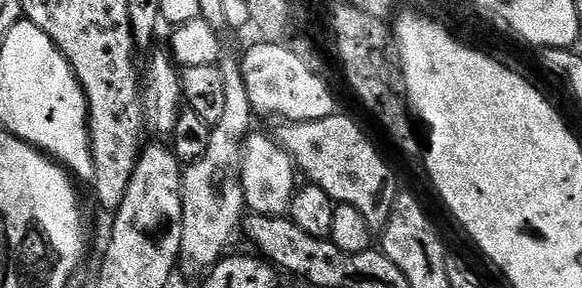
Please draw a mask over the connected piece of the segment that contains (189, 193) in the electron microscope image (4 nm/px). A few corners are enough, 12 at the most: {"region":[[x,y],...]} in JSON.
{"region":[[222,57],[224,111],[181,172],[180,269],[208,271],[247,207],[241,157],[255,115]]}

